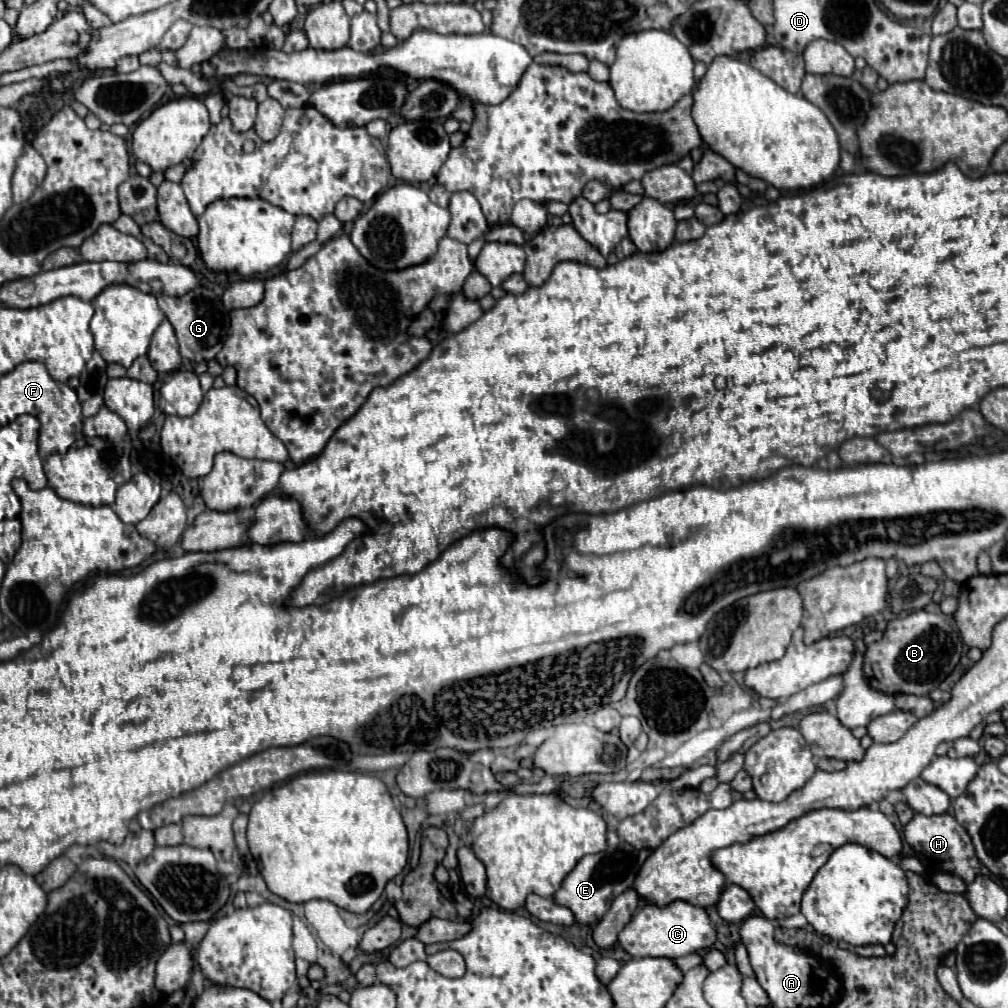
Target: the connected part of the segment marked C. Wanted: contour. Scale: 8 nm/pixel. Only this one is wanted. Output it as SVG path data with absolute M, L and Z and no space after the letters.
M675 901L661 909L655 905L643 905L629 925L619 933L619 945L633 957L685 957L703 949L713 947L717 941L717 931L707 915L707 909L695 907L685 901Z

